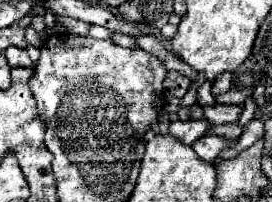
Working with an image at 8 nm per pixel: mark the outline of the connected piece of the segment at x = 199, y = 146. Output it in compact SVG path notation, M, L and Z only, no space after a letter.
M206 134L206 136L202 136L200 140L196 140L196 142L192 144L192 148L194 148L194 152L196 152L202 160L214 162L214 160L220 156L222 150L226 150L226 148L230 148L230 146L234 146L234 144L236 144L234 140L228 140L228 138L216 136L216 134Z

